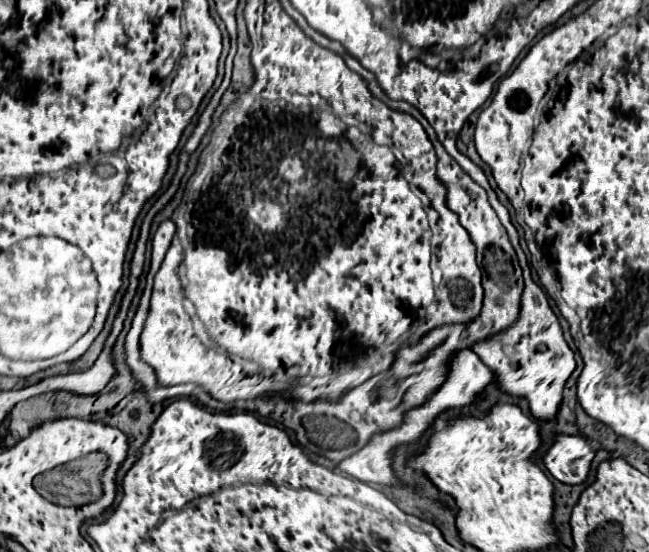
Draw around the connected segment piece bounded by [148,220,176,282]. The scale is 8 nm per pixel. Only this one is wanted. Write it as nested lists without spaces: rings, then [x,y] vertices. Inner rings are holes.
[[[166,220],[158,226],[154,238],[152,238],[152,260],[150,260],[150,272],[148,272],[148,282],[152,282],[154,274],[158,272],[162,260],[164,260],[164,254],[166,250],[170,248],[170,242],[172,242],[172,236],[176,232],[176,226],[172,220]]]

